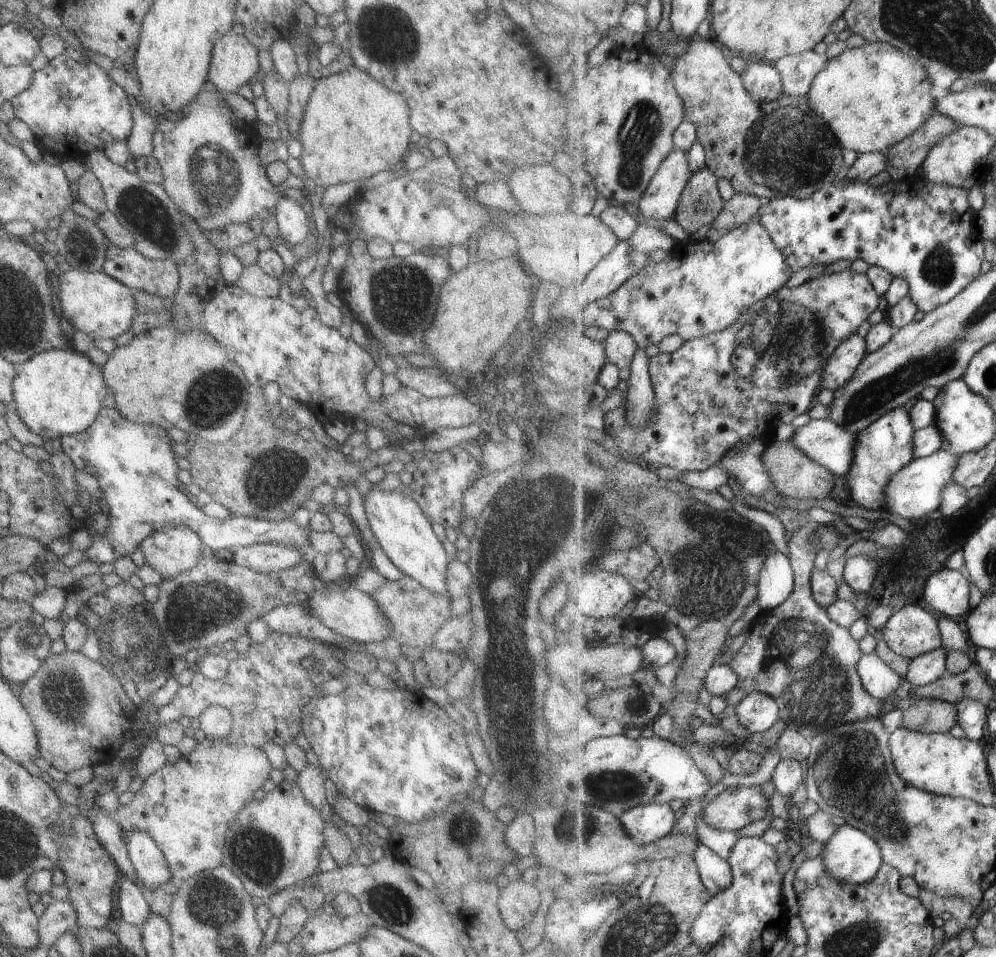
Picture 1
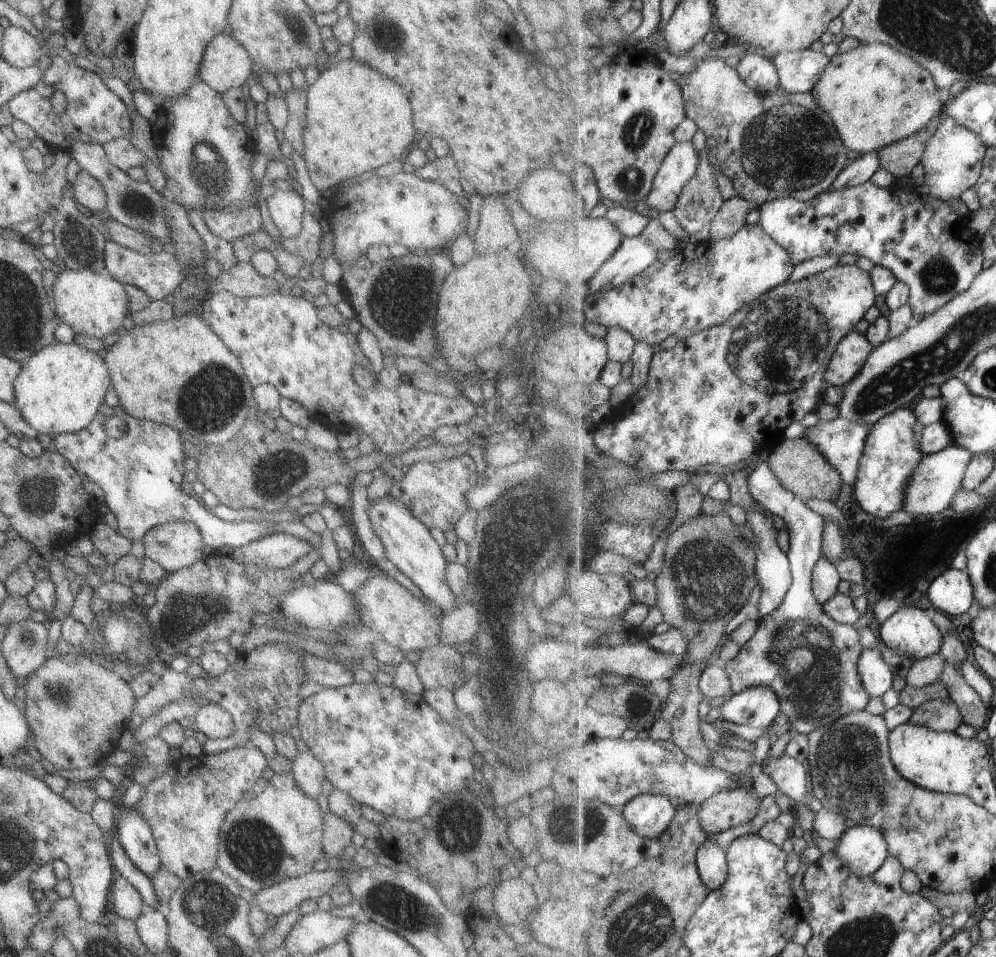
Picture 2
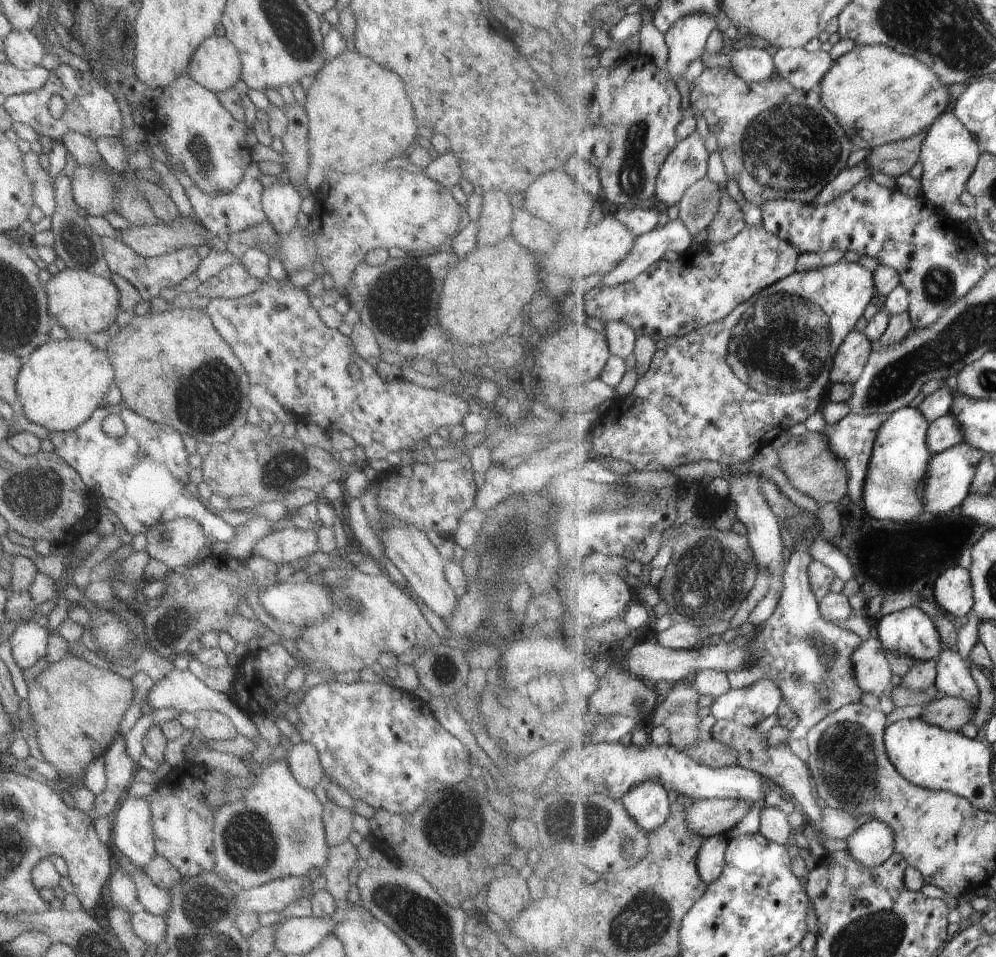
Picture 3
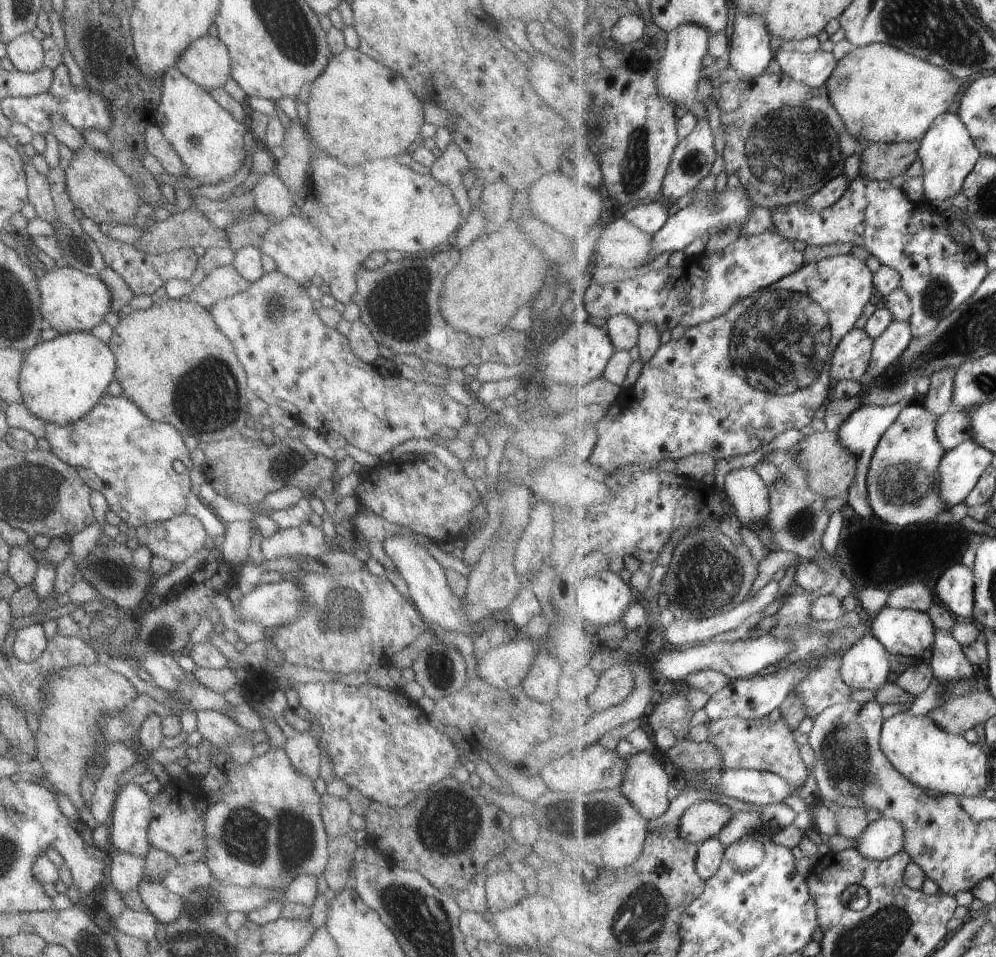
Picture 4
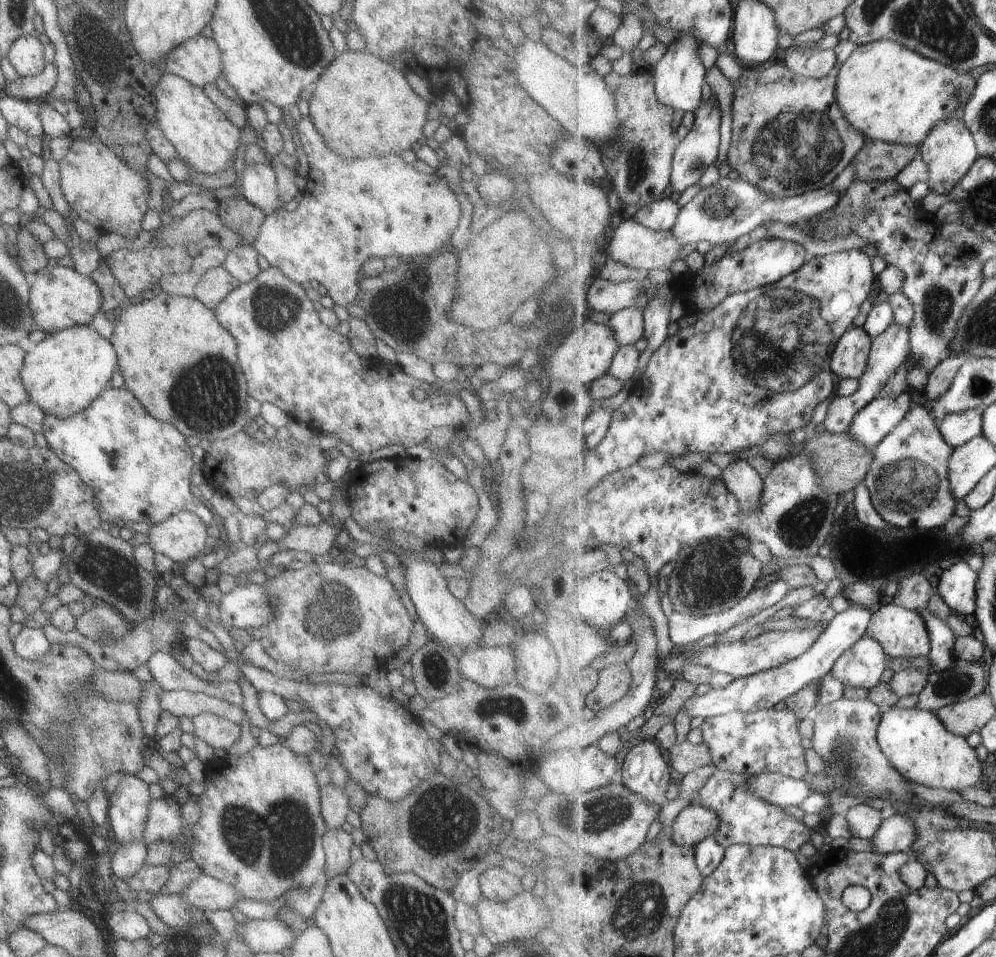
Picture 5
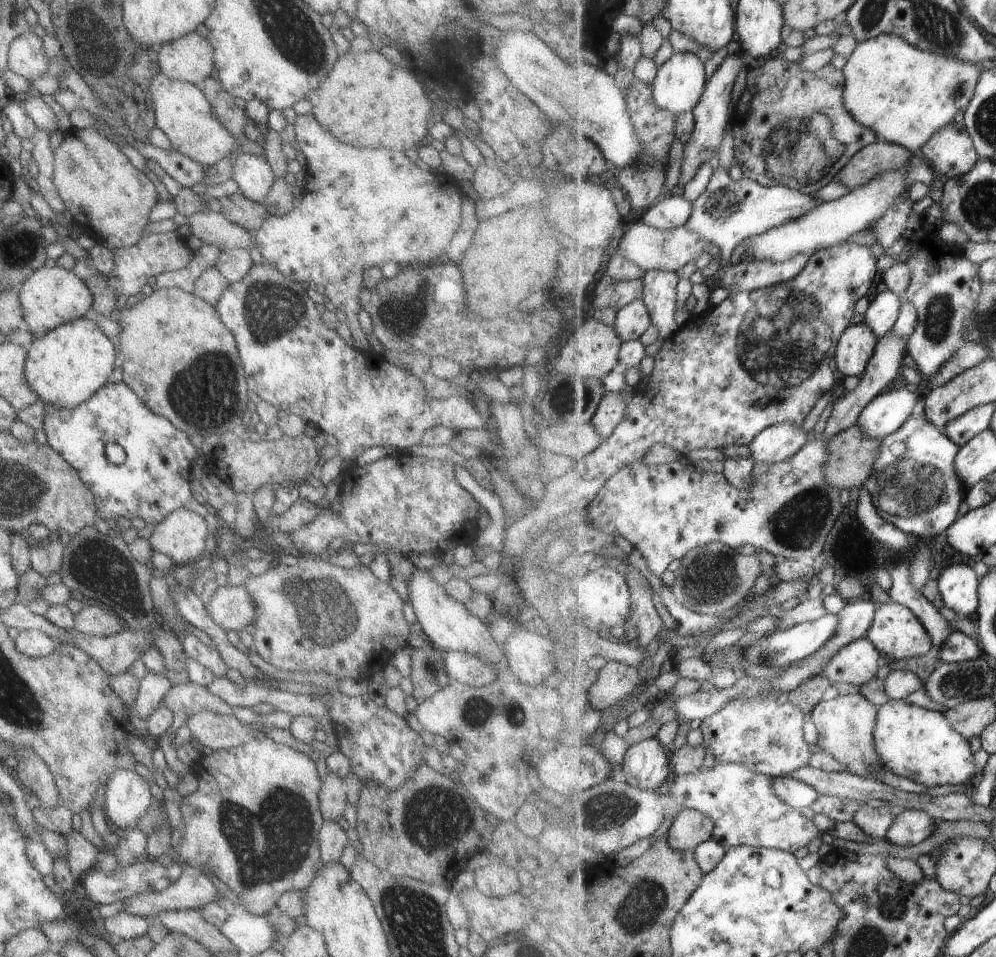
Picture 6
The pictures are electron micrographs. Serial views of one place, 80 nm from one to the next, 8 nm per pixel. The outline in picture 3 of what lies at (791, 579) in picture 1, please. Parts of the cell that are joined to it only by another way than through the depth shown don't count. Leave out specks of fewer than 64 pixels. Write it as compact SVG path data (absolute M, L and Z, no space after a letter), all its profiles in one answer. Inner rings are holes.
M756 475L747 477L735 477L730 484L730 499L736 504L737 518L744 524L748 530L747 536L750 539L753 548L759 573L767 574L768 586L766 594L757 602L755 608L751 611L747 619L755 626L762 626L773 612L778 608L780 598L784 592L783 578L786 574L788 565L786 554L783 551L783 538L779 530L781 520L770 510L766 497L763 495L760 478Z

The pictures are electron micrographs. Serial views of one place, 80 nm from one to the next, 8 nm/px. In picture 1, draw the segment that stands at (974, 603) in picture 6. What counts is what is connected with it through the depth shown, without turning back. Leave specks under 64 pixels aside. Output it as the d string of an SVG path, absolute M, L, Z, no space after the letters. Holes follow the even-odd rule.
M944 568L938 574L931 575L926 583L924 598L933 610L949 618L957 618L972 611L969 604L971 581L964 570Z

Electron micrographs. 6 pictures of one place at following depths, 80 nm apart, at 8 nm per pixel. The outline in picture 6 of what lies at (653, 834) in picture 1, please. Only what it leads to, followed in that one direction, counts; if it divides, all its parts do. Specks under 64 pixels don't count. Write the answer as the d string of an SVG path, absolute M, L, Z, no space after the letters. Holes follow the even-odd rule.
M656 736L629 745L624 755L621 778L643 790L657 790L671 774L668 751Z

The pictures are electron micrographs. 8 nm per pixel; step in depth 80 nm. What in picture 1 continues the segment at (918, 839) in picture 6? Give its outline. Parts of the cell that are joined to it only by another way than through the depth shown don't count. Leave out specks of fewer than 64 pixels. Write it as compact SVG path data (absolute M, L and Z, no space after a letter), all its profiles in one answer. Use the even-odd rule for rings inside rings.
M846 824L840 826L838 832L835 832L835 836L825 843L825 852L822 856L831 878L839 878L845 884L871 882L884 864L883 850L879 846L879 842L871 834Z

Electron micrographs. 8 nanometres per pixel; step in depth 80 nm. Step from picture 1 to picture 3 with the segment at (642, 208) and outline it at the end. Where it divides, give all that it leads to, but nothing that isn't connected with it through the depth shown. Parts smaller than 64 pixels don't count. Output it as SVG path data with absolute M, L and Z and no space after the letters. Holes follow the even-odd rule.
M696 131L691 137L681 139L678 146L669 154L667 161L663 164L663 168L657 178L657 192L655 198L659 202L668 207L679 205L687 188L693 186L695 182L699 182L701 178L707 177L707 160L713 153L707 152L705 146L705 136L701 132Z

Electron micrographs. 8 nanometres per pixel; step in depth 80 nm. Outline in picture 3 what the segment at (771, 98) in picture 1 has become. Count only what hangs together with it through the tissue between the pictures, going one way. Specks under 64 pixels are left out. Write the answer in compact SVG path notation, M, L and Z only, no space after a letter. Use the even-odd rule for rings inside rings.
M739 33L735 39L734 52L729 54L731 68L746 82L763 82L777 73L774 64L773 51L749 48L745 38L750 34Z

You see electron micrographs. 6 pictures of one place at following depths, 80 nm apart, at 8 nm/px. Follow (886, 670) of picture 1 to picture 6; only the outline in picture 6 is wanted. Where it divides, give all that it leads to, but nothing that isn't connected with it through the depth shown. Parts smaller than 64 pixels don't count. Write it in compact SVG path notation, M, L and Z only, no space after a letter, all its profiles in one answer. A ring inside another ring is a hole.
M866 636L852 642L849 646L842 648L836 655L828 659L827 663L822 663L822 676L834 682L849 682L860 688L869 681L877 678L877 670L884 662L882 652Z

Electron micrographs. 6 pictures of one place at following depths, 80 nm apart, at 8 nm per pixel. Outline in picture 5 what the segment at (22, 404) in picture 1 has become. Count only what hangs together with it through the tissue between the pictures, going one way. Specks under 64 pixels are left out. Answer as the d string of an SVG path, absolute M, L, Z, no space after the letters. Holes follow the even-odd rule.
M75 324L47 333L25 354L21 372L21 385L27 399L41 412L57 418L69 418L83 410L110 382L116 364L116 353L108 340L93 330L90 324Z

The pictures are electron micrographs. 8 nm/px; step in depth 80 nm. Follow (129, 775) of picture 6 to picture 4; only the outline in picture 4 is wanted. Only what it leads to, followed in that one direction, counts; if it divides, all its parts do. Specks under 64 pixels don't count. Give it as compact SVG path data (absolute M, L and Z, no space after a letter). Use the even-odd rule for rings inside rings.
M133 782L121 785L115 794L109 820L111 824L109 824L108 841L116 850L144 858L147 850L151 849L151 844L147 842L147 826L151 821L150 797L147 792Z

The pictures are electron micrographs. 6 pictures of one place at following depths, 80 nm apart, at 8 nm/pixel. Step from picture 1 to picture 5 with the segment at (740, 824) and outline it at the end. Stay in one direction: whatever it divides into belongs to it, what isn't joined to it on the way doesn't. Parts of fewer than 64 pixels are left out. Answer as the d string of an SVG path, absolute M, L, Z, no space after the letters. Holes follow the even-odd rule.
M699 804L685 807L673 823L673 838L679 846L696 847L703 840L714 837L719 830L719 816L715 810Z

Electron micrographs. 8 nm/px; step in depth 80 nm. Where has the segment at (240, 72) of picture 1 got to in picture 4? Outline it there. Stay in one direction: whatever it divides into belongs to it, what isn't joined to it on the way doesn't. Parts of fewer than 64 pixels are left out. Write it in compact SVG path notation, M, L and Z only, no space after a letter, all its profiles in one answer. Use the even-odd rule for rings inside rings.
M215 36L195 38L177 58L173 67L205 91L222 88L229 78L227 48Z

